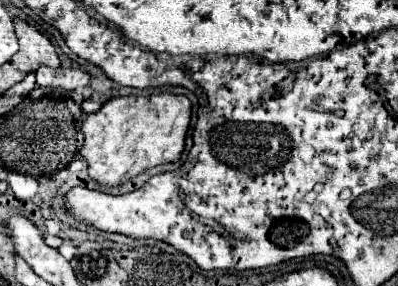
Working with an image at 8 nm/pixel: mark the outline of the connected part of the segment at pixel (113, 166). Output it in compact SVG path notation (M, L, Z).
M158 93L150 97L128 95L106 101L102 109L86 115L82 121L84 147L80 153L88 161L90 177L100 185L122 185L148 167L176 161L184 151L190 113L190 99L174 93Z

